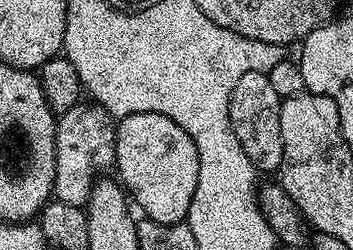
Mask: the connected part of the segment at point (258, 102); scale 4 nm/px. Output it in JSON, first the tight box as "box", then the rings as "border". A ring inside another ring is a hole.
{"box":[230,71,282,172],"border":[[[251,71],[238,77],[238,85],[234,85],[234,93],[230,93],[230,125],[234,129],[234,137],[238,137],[242,149],[246,149],[246,157],[255,165],[257,172],[279,172],[282,165],[282,117],[280,104],[282,100],[270,86],[267,74],[263,71]]]}

